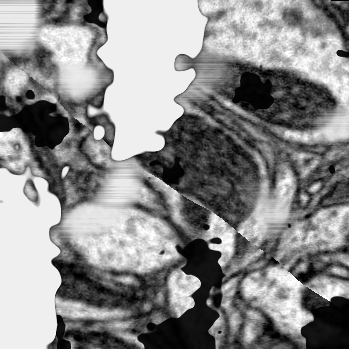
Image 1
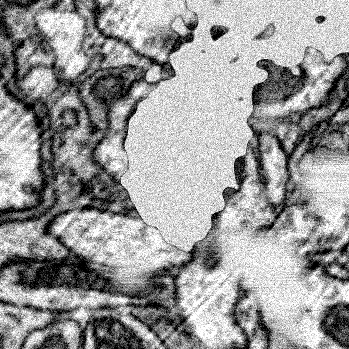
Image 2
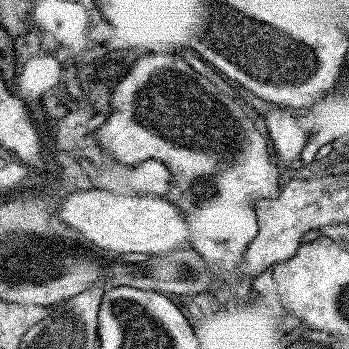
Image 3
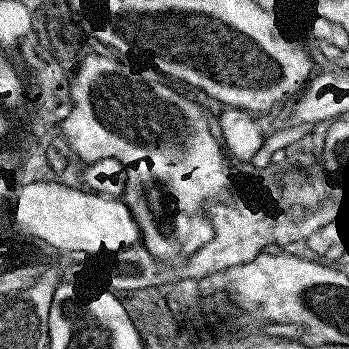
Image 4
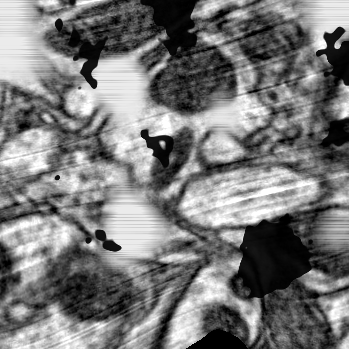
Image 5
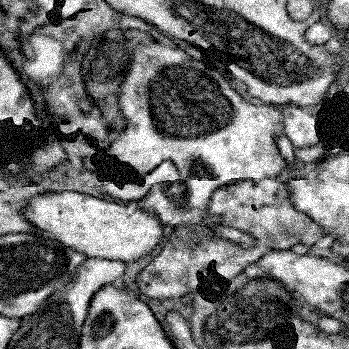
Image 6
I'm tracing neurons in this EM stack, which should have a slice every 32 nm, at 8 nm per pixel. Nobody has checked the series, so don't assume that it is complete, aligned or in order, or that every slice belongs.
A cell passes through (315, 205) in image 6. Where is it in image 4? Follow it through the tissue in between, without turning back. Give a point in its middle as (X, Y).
(294, 191)

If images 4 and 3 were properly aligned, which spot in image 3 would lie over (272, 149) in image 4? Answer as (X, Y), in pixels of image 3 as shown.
(319, 144)

